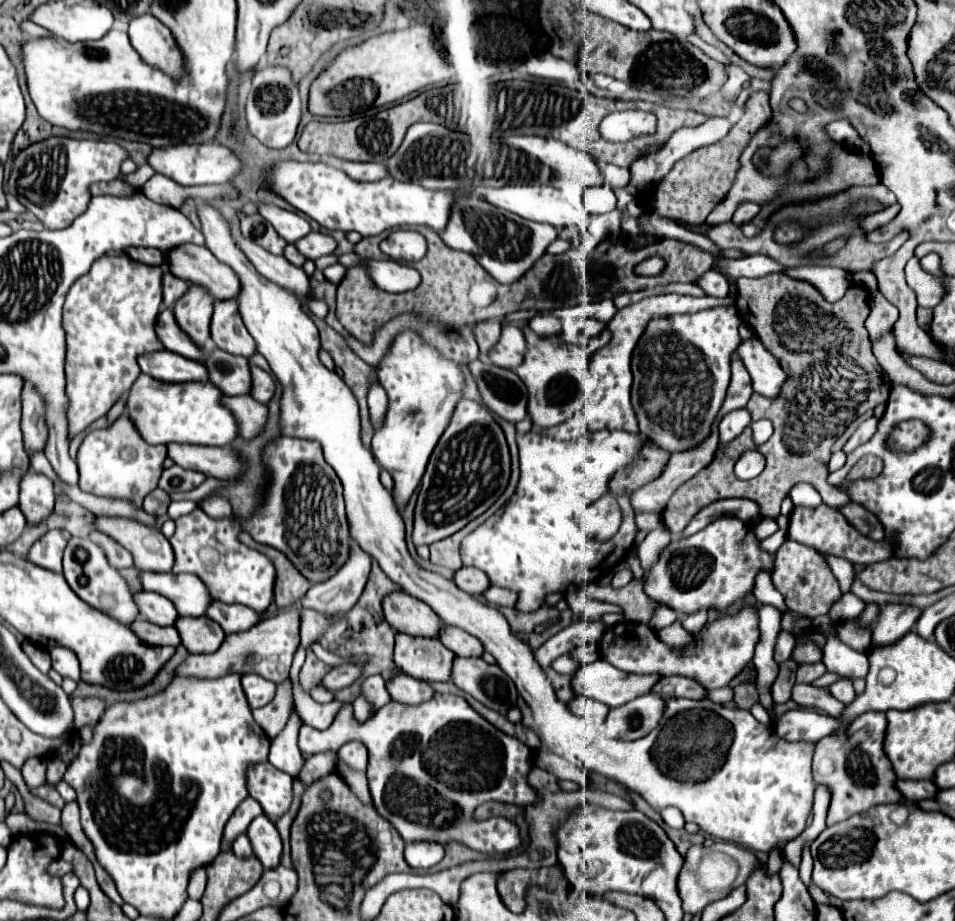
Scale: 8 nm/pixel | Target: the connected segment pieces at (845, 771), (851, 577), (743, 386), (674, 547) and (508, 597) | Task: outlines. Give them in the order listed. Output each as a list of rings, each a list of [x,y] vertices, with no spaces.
[[[865,713],[857,717],[841,743],[837,747],[823,747],[823,741],[817,743],[813,757],[813,781],[815,785],[827,785],[831,793],[831,803],[827,811],[827,825],[849,819],[855,813],[863,813],[873,805],[881,803],[901,803],[903,795],[895,787],[897,777],[889,763],[889,757],[883,751],[885,735],[885,715]]]
[[[827,557],[827,561],[829,561],[829,567],[831,567],[833,575],[837,577],[839,585],[841,585],[841,591],[849,593],[853,581],[855,581],[855,575],[857,575],[855,569],[853,569],[853,565],[849,561],[837,559],[837,557]]]
[[[733,355],[731,361],[731,385],[729,385],[729,395],[723,403],[723,407],[733,407],[733,409],[741,409],[749,403],[751,395],[753,395],[753,383],[751,377],[743,365],[743,361],[739,359],[739,355]]]
[[[725,515],[725,517],[719,517],[717,521],[709,523],[697,535],[691,535],[689,539],[671,541],[671,545],[663,551],[663,555],[655,563],[655,567],[645,573],[645,589],[651,599],[661,599],[665,605],[669,605],[671,609],[675,609],[679,613],[689,615],[689,613],[697,613],[701,609],[705,609],[705,611],[715,609],[717,613],[723,613],[753,591],[755,577],[761,571],[773,573],[773,569],[775,569],[775,557],[771,553],[767,553],[765,549],[761,549],[761,541],[757,539],[755,529],[749,523],[741,521],[739,517]]]
[[[491,585],[489,591],[485,591],[485,599],[497,607],[515,607],[517,603],[517,593],[511,589],[503,589],[503,587],[495,587]]]

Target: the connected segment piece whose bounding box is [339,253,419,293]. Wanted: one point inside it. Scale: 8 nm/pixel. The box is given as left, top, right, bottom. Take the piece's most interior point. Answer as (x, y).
(393, 277)

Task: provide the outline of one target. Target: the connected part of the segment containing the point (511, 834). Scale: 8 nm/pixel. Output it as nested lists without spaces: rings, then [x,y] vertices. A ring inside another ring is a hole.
[[[437,693],[431,701],[423,705],[403,705],[391,701],[385,707],[381,707],[373,717],[369,717],[365,723],[357,723],[353,719],[353,705],[343,703],[329,729],[319,731],[313,727],[301,727],[299,731],[299,749],[309,755],[337,751],[347,741],[361,741],[367,747],[366,775],[373,805],[377,813],[397,829],[403,841],[411,843],[405,847],[405,861],[413,869],[431,869],[439,865],[439,861],[445,855],[443,847],[447,847],[449,843],[463,843],[469,849],[485,855],[505,855],[521,845],[523,839],[519,827],[513,821],[503,817],[475,821],[473,811],[485,801],[505,801],[525,807],[531,803],[535,805],[541,799],[541,791],[527,783],[527,775],[531,771],[531,761],[529,761],[531,751],[519,739],[509,737],[497,727],[493,727],[463,697]]]

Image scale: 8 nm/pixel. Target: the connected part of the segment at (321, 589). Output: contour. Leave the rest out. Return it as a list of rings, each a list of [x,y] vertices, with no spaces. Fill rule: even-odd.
[[[353,543],[345,565],[341,565],[341,569],[327,581],[315,583],[301,599],[303,607],[345,615],[345,611],[349,611],[349,607],[361,597],[371,573],[371,563],[373,557]]]

